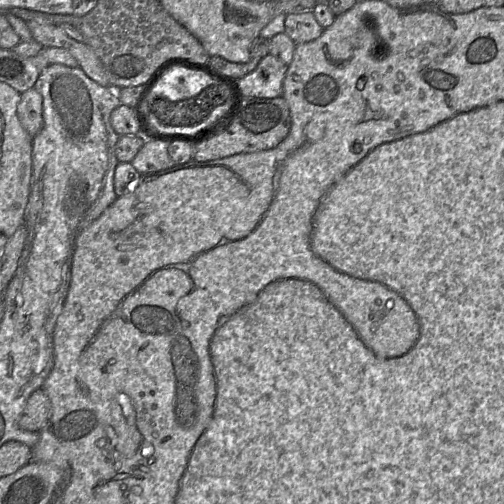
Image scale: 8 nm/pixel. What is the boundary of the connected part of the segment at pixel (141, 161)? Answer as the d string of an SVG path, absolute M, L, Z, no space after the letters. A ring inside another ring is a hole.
M146 141L131 164L140 174L171 168L175 162L169 156L168 146L162 141Z

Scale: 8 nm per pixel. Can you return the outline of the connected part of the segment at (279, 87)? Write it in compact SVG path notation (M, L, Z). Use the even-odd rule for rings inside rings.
M268 54L251 73L238 79L244 97L276 98L283 95L283 82L288 66Z

